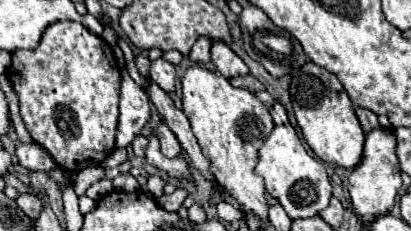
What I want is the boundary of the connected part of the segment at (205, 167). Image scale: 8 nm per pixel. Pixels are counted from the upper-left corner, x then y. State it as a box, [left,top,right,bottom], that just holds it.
[147,82,219,188]

